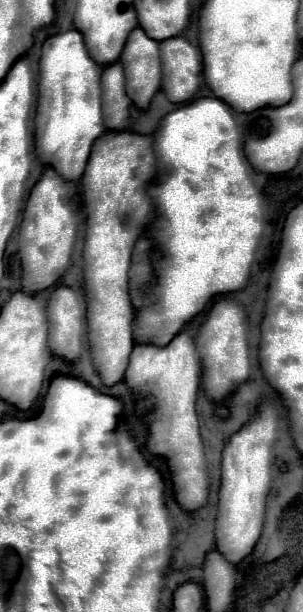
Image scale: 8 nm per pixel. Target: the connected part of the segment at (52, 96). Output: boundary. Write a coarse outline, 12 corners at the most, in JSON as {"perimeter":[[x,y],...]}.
{"perimeter":[[71,28],[43,42],[39,160],[65,180],[105,132],[101,66]]}

